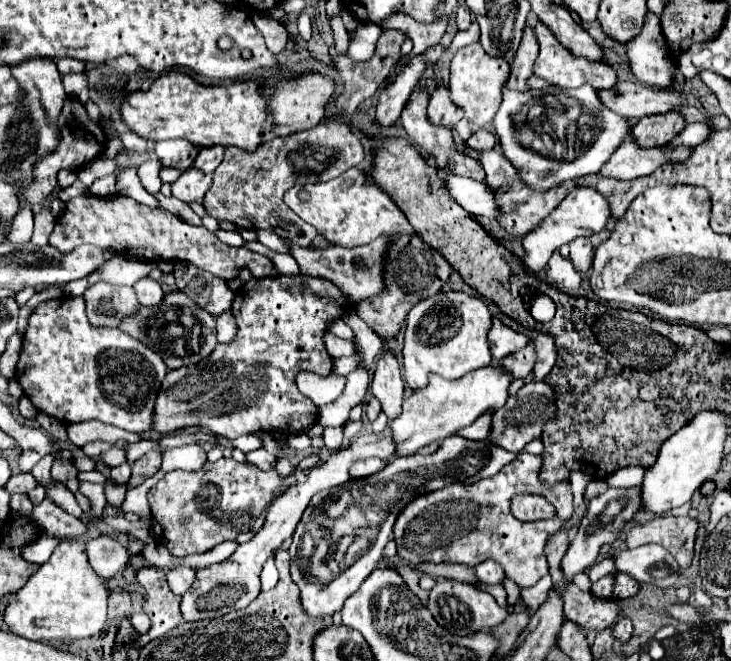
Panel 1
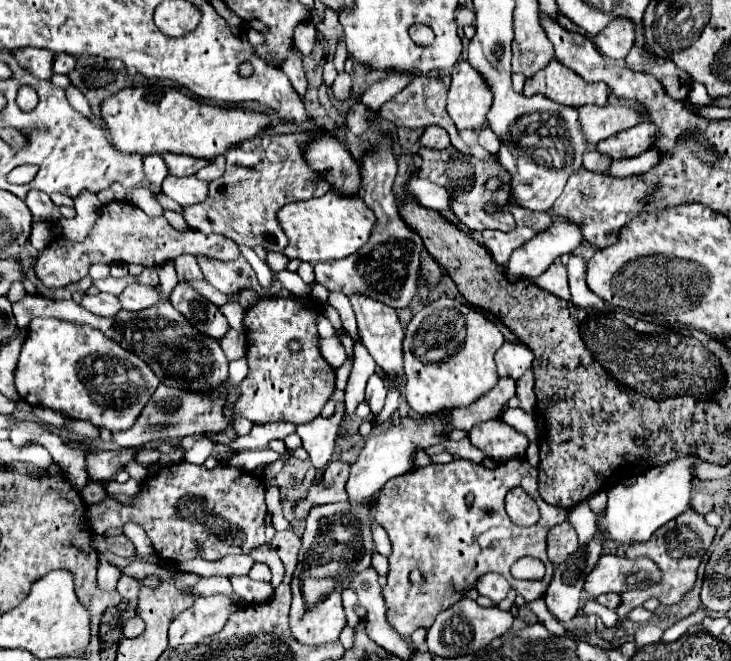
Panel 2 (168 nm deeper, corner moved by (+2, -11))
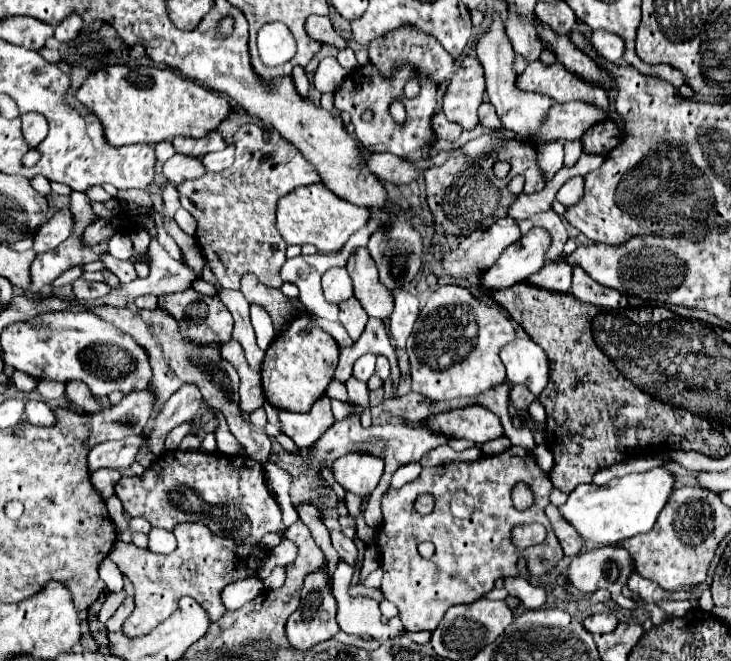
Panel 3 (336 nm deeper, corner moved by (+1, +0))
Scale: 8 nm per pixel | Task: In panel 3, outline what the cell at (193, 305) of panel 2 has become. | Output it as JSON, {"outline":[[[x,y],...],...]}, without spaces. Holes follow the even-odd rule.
{"outline":[[[181,291],[181,293],[171,293],[171,295],[161,295],[157,301],[157,307],[171,313],[175,321],[179,321],[179,329],[183,329],[183,337],[191,343],[199,345],[223,345],[231,339],[233,331],[233,317],[229,309],[221,303],[219,297],[207,297],[195,291]],[[187,317],[187,319],[185,319]]]}

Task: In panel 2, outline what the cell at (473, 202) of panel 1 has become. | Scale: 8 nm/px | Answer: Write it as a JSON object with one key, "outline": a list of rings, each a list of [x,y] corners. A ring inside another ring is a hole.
{"outline":[[[422,178],[410,180],[406,184],[406,194],[414,196],[426,208],[440,210],[440,212],[442,210],[452,210],[452,202],[454,202],[452,194],[446,188],[430,182],[430,180],[422,180]]]}

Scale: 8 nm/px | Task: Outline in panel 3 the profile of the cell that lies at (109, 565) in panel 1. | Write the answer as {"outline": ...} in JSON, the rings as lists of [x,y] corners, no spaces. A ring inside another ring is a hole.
{"outline":[[[105,558],[99,565],[98,573],[100,579],[107,585],[109,591],[121,591],[124,587],[124,576],[115,563],[109,558]]]}

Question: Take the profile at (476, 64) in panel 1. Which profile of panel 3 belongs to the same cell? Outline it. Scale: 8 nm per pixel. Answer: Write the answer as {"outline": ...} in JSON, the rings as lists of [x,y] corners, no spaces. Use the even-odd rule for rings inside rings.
{"outline":[[[465,57],[449,81],[443,95],[443,113],[449,121],[459,123],[463,129],[475,129],[479,125],[477,109],[485,95],[483,67],[475,57]]]}

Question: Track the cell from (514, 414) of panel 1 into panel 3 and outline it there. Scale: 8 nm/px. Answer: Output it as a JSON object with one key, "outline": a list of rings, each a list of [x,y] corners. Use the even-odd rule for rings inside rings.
{"outline":[[[467,405],[437,413],[427,417],[425,423],[435,433],[443,433],[451,439],[471,439],[479,445],[503,435],[499,417],[487,411],[483,405]]]}

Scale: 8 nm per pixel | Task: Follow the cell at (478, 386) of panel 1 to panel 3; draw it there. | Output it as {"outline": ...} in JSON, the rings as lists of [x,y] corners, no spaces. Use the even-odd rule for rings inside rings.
{"outline":[[[347,453],[331,465],[333,479],[359,497],[367,497],[383,475],[383,459],[367,453]]]}

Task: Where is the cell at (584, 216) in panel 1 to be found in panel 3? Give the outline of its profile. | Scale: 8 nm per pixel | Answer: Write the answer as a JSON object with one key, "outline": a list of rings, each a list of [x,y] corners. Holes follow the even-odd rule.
{"outline":[[[531,229],[529,235],[509,245],[499,261],[491,265],[481,277],[479,287],[483,291],[491,289],[509,289],[515,283],[523,283],[529,275],[537,273],[545,263],[545,251],[549,247],[551,239],[545,229]]]}

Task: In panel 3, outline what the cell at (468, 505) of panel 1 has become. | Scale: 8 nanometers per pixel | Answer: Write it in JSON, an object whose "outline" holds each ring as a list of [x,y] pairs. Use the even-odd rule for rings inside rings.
{"outline":[[[511,447],[511,449],[507,449],[507,451],[499,453],[499,455],[483,457],[483,459],[477,459],[477,461],[473,461],[473,463],[451,463],[451,465],[443,465],[443,467],[437,467],[437,469],[425,469],[415,481],[411,481],[411,483],[404,485],[400,489],[395,489],[390,486],[389,491],[383,495],[383,525],[379,527],[379,531],[377,531],[377,535],[375,535],[375,541],[377,541],[379,549],[381,549],[381,567],[383,567],[383,573],[385,573],[385,575],[383,575],[383,595],[385,595],[385,599],[389,599],[391,603],[397,605],[399,617],[401,617],[403,625],[407,627],[407,631],[433,631],[433,629],[439,625],[439,621],[443,619],[443,613],[445,613],[449,607],[453,607],[453,605],[467,605],[467,603],[471,603],[471,601],[477,601],[479,597],[483,597],[485,593],[489,593],[489,591],[493,589],[493,583],[495,583],[499,577],[517,577],[517,561],[519,561],[521,557],[529,563],[527,567],[529,567],[529,571],[531,571],[531,577],[543,577],[549,569],[553,569],[553,567],[561,561],[563,549],[561,549],[561,545],[559,545],[559,541],[557,541],[557,537],[555,537],[555,533],[553,533],[553,527],[551,527],[549,519],[547,519],[545,513],[543,513],[543,511],[545,511],[545,505],[549,503],[549,493],[551,493],[551,489],[553,489],[551,479],[537,467],[533,453],[527,451],[527,449],[523,449],[523,447]],[[519,481],[527,483],[527,485],[531,487],[531,491],[535,493],[535,503],[533,503],[533,507],[529,507],[527,511],[517,511],[517,509],[513,507],[513,501],[511,501],[511,489],[513,489]],[[425,489],[433,491],[437,503],[435,503],[433,513],[429,513],[429,515],[419,515],[419,513],[415,511],[415,507],[413,507],[413,501],[415,501],[415,497],[417,497],[419,493],[423,493]],[[533,521],[545,525],[545,529],[547,529],[547,539],[545,539],[541,545],[535,545],[535,547],[529,547],[529,549],[519,551],[519,549],[511,543],[511,527],[513,527],[513,525],[521,525],[521,523],[533,523]],[[423,541],[433,541],[433,543],[435,543],[435,555],[433,555],[431,559],[421,559],[421,555],[419,555],[419,551],[417,551],[417,545],[423,543]]]}

